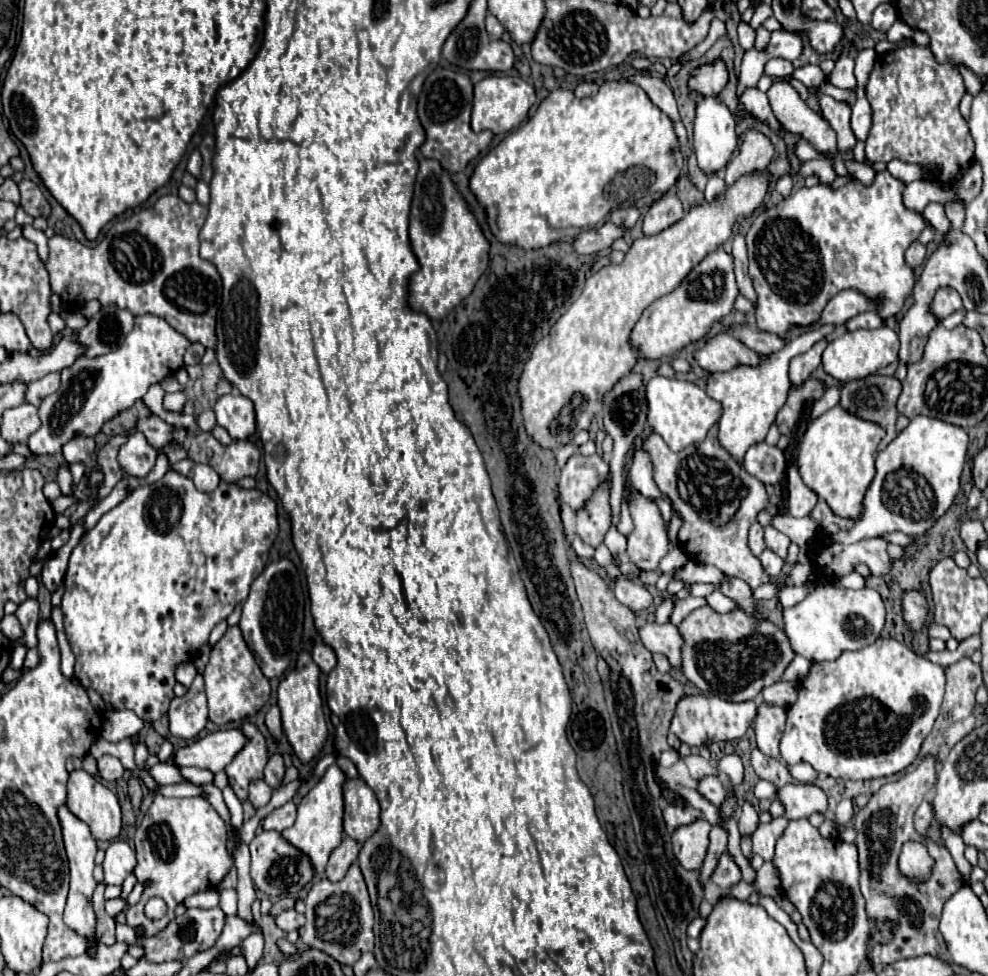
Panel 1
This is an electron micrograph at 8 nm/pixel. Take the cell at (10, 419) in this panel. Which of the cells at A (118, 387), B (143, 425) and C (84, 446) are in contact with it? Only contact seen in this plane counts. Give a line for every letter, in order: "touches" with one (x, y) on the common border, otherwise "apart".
A: touches (37, 428)
B: apart
C: apart

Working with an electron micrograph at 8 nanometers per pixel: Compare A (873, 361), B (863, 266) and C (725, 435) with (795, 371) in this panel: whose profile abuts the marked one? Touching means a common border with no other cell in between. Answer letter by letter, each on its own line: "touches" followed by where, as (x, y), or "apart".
A: touches (824, 350)
B: apart
C: touches (799, 354)

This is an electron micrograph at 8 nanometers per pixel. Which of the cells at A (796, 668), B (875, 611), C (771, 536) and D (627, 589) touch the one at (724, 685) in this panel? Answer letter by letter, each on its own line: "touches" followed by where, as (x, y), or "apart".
A: touches (787, 666)
B: touches (789, 640)
C: apart
D: apart

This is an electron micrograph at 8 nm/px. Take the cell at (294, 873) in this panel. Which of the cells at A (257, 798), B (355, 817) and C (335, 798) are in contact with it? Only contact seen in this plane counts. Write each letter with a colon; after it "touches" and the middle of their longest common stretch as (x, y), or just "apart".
A: apart
B: apart
C: touches (300, 850)

